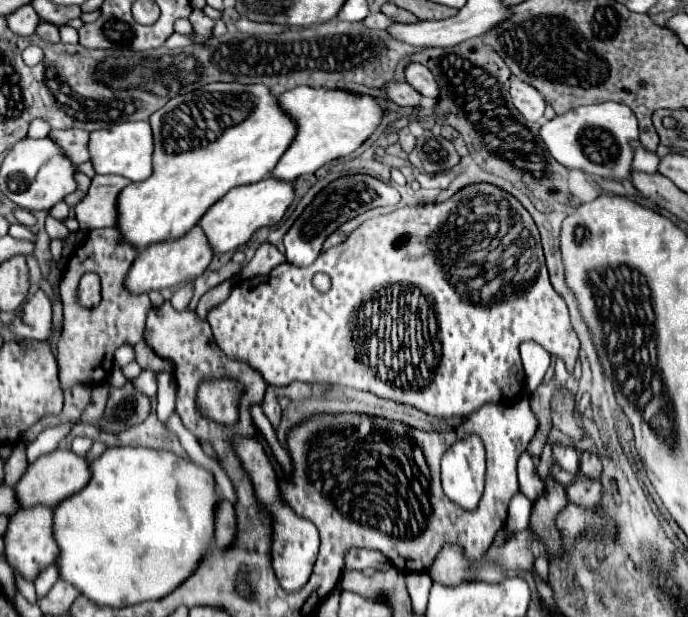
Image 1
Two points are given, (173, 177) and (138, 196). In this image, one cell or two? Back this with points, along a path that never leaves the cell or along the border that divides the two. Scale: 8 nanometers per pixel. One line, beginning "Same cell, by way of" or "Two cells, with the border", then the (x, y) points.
Same cell, by way of (156, 184)

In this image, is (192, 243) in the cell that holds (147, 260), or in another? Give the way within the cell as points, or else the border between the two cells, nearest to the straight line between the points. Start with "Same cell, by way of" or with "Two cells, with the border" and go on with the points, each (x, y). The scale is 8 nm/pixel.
Same cell, by way of (164, 259)

